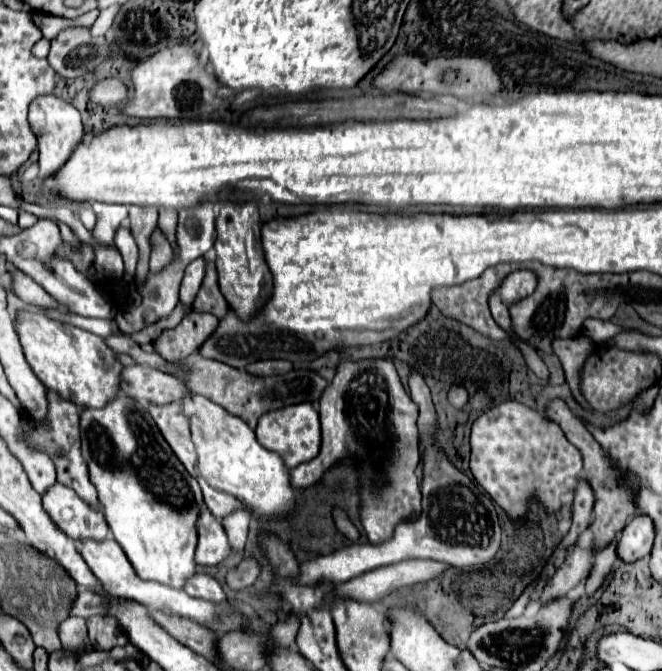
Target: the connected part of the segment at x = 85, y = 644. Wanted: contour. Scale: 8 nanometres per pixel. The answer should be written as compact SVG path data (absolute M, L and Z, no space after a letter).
M69 617L59 625L59 639L63 649L69 651L91 651L91 641L87 637L87 625L79 617Z

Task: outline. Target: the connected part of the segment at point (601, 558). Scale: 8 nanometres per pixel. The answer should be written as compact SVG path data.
M613 539L609 543L607 549L601 549L595 559L593 559L593 569L591 569L591 575L587 577L587 583L585 583L585 591L591 595L595 593L595 589L603 583L603 579L607 577L607 573L611 571L613 563L617 561L617 539Z

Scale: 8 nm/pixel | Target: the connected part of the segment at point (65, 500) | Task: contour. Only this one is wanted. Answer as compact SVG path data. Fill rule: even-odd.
M55 483L43 495L43 507L55 521L55 525L65 531L71 539L105 539L109 527L103 511L93 509L89 503L83 503L71 487Z

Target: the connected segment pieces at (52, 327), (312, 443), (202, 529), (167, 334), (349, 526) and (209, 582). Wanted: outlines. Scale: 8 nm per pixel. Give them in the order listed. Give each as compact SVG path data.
M25 311L19 313L15 327L23 345L25 359L33 373L59 397L75 403L81 409L103 409L121 393L123 363L117 359L117 353L105 343L103 337L73 325L65 325L61 321L49 321L41 313Z
M299 403L299 405L269 411L259 417L257 439L269 451L279 453L281 459L287 463L287 467L297 467L301 463L307 463L307 461L315 459L321 449L319 413L311 407L311 403Z
M203 509L199 517L199 543L195 551L197 565L219 565L233 553L227 533L207 509Z
M191 311L175 329L165 329L161 333L161 337L155 341L155 349L167 361L183 361L189 355L199 353L199 345L213 335L217 325L217 317Z
M333 508L333 518L336 522L338 529L351 541L355 542L360 537L360 532L357 528L352 524L352 522L348 519L345 512L343 512L340 508Z
M197 573L195 577L191 577L185 585L185 593L191 597L197 597L197 599L207 599L211 603L225 603L227 601L227 595L223 593L221 585L205 573Z

